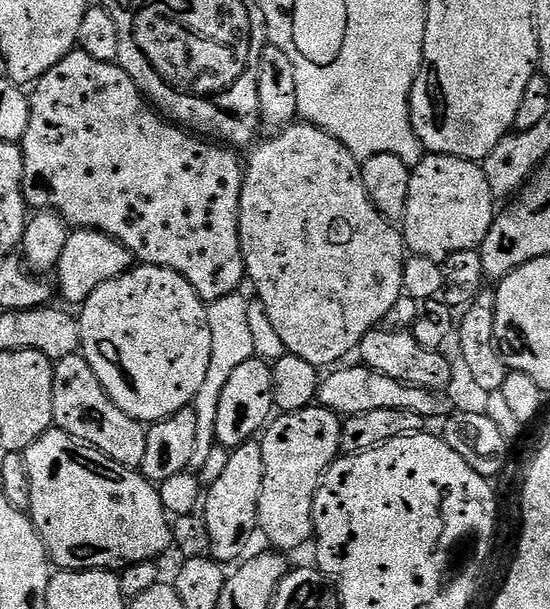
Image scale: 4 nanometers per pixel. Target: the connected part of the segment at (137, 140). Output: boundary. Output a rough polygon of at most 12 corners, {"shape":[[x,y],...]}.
{"shape":[[73,50],[28,101],[32,210],[201,300],[245,283],[245,165]]}

